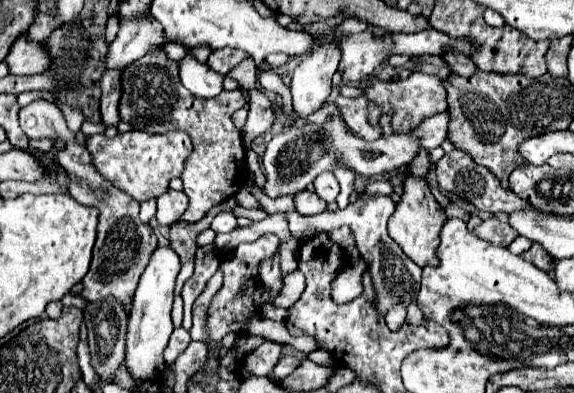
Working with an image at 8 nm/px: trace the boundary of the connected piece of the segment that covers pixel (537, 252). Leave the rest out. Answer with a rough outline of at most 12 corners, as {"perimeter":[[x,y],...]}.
{"perimeter":[[530,247],[520,257],[544,271],[552,271],[550,259],[542,247]]}

